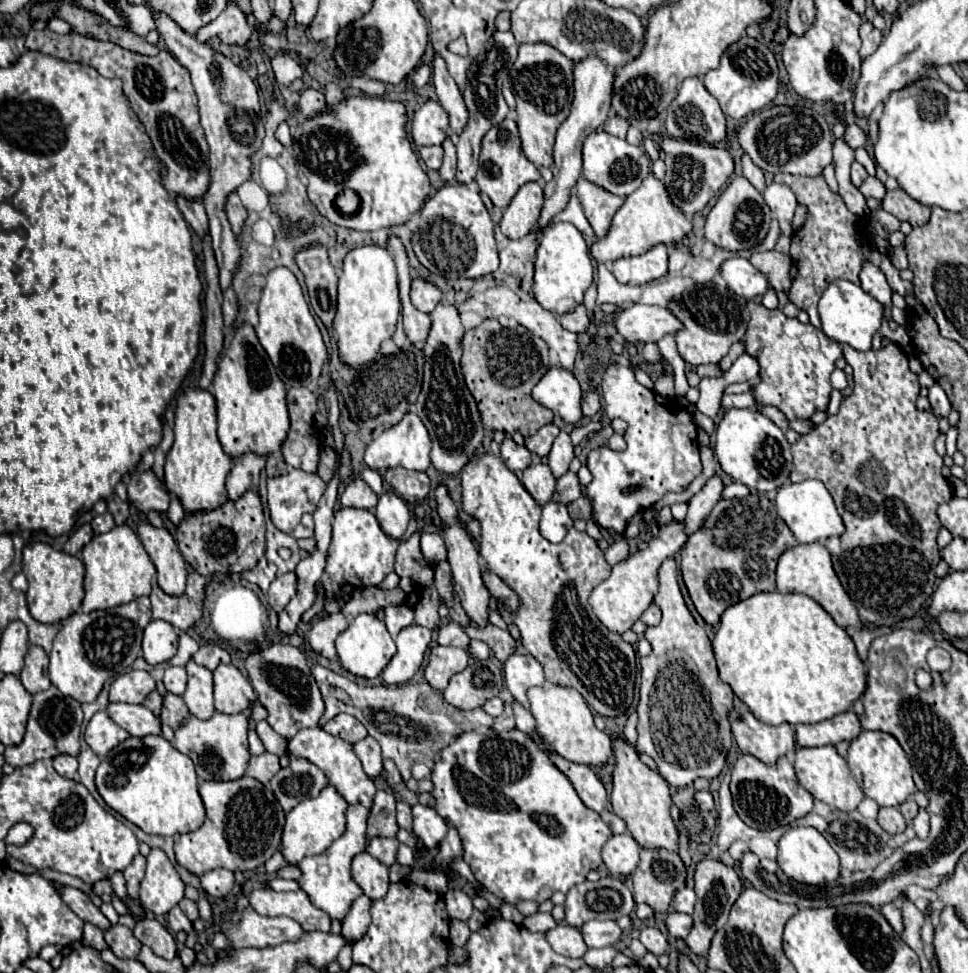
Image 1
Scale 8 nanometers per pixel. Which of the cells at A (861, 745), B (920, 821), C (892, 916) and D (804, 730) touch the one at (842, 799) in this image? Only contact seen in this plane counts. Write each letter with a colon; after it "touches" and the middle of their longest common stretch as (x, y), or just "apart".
A: touches (853, 775)
B: apart
C: apart
D: touches (816, 746)

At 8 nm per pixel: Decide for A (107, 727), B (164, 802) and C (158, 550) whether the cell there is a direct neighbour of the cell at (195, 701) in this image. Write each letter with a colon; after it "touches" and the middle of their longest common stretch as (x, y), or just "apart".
A: apart
B: apart
C: apart

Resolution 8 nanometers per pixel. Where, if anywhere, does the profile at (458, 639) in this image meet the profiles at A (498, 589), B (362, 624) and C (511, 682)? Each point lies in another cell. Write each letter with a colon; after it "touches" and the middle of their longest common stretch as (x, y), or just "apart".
A: apart
B: apart
C: apart

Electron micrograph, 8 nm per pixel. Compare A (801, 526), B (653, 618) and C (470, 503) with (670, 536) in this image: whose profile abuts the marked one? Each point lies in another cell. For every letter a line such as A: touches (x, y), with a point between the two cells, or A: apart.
A: apart
B: touches (645, 610)
C: touches (593, 610)

